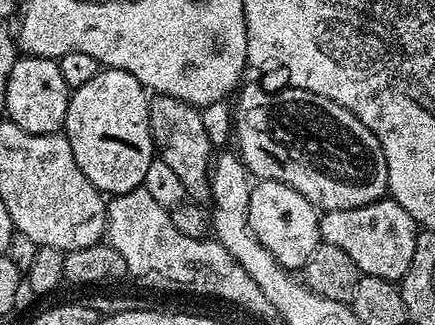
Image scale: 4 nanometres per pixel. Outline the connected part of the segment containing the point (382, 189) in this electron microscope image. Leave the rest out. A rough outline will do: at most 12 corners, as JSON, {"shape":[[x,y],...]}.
{"shape":[[304,89],[238,90],[248,174],[320,211],[388,196],[377,135]]}

